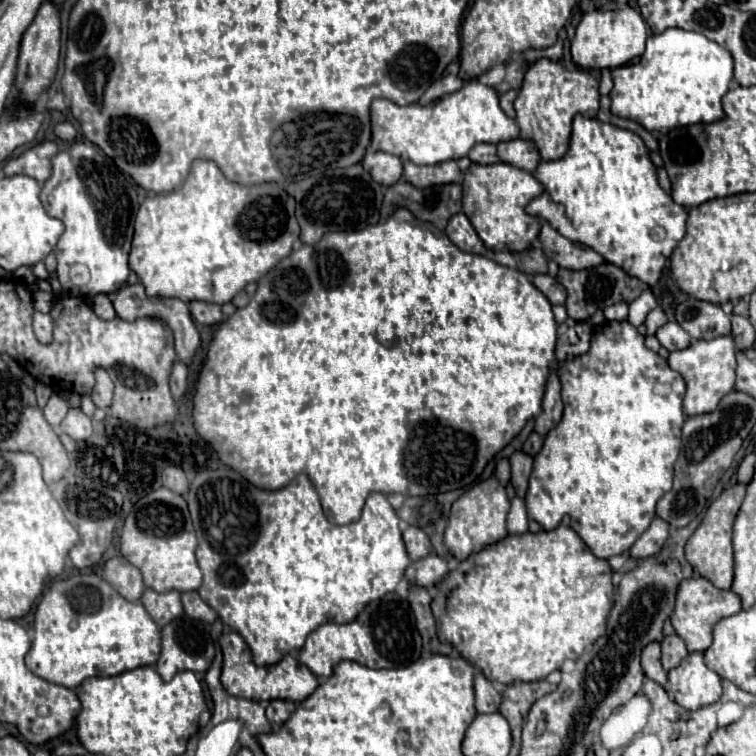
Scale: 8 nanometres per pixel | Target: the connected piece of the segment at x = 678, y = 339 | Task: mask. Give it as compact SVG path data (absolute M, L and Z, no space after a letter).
M668 321L666 325L662 325L662 327L656 331L656 337L658 337L660 345L666 347L668 351L686 349L686 347L690 345L688 333L686 333L676 321Z

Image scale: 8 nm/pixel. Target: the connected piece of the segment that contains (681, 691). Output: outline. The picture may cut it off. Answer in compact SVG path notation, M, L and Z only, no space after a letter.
M690 653L678 667L668 671L668 693L684 709L700 709L704 705L716 703L722 695L722 679L718 673L704 665L704 653Z

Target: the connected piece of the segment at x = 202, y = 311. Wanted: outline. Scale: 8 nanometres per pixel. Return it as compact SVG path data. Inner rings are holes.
M192 301L190 303L190 313L196 323L200 325L216 325L222 321L222 307L214 303L202 303L202 301Z

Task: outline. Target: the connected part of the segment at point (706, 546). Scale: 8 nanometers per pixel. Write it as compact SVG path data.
M738 483L734 487L728 487L722 491L722 495L708 507L702 523L692 533L692 537L686 543L686 559L696 569L698 575L712 581L718 589L730 589L734 579L734 557L732 557L732 525L738 515L738 509L742 505L746 493L746 485Z

